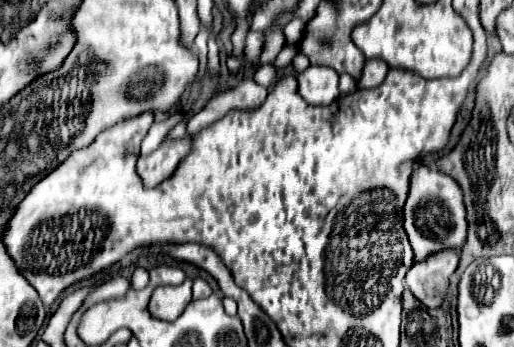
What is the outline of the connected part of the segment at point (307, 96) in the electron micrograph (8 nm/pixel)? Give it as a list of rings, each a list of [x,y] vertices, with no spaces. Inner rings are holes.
[[[307,67],[297,75],[299,95],[309,105],[329,105],[339,97],[339,73],[329,67]]]

